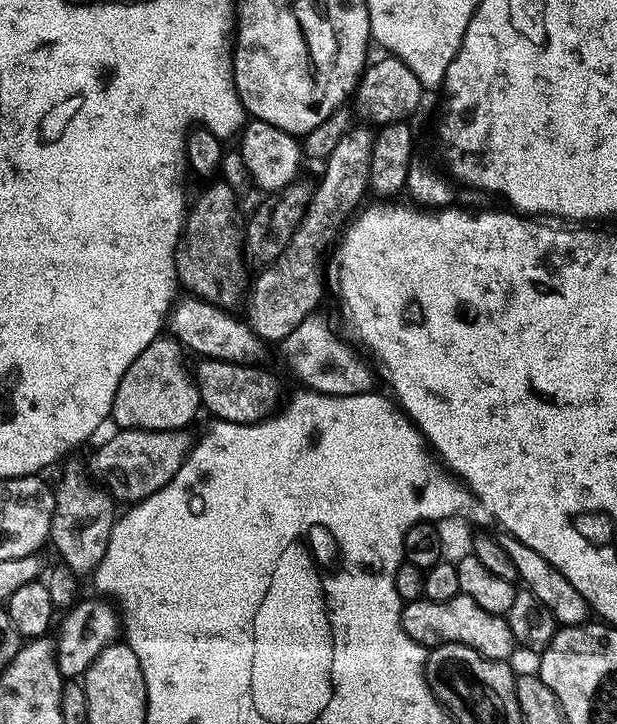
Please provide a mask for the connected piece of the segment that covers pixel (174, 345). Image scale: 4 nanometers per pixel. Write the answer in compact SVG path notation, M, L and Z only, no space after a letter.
M164 334L154 342L150 342L150 346L146 346L146 350L142 350L142 354L138 354L138 358L130 362L130 370L126 370L126 374L122 374L122 382L118 382L110 417L111 423L116 423L115 427L120 430L137 428L150 432L179 432L187 429L189 427L187 424L196 415L201 415L202 405L193 373L189 365L188 368L184 365L184 356L186 356L185 349L171 335Z

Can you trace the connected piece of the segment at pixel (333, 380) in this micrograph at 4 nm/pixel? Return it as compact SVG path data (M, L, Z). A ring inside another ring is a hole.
M316 314L309 316L307 320L294 326L294 330L290 330L284 340L279 341L278 348L285 366L304 383L301 385L305 389L321 392L326 396L353 396L373 391L373 369L368 369L318 317Z

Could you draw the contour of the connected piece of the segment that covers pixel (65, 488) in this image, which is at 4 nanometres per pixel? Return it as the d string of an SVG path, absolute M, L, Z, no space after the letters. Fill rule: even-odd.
M68 472L55 485L56 509L52 519L51 547L56 547L59 559L77 578L91 577L110 546L110 534L118 519L117 505L99 485L87 480L80 472Z

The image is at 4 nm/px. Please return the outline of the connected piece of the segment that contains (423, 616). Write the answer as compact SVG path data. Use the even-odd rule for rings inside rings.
M463 594L450 598L450 602L409 600L400 609L400 624L406 634L414 638L414 642L429 650L437 648L439 644L461 644L470 646L470 650L491 660L508 660L512 648L517 647L507 619L493 618L491 612L482 610L477 602Z

